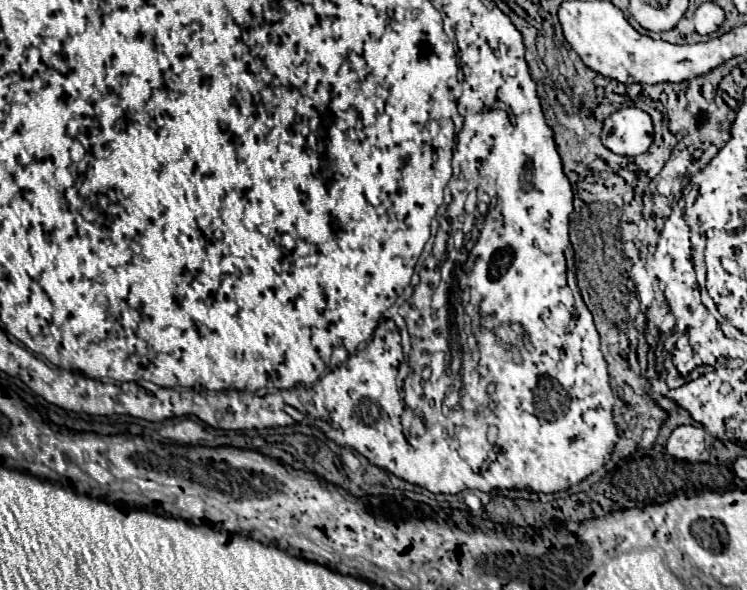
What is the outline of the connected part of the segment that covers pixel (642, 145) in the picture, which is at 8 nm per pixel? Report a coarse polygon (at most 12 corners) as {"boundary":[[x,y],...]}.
{"boundary":[[621,108],[603,122],[601,142],[639,156],[653,142],[651,116]]}

